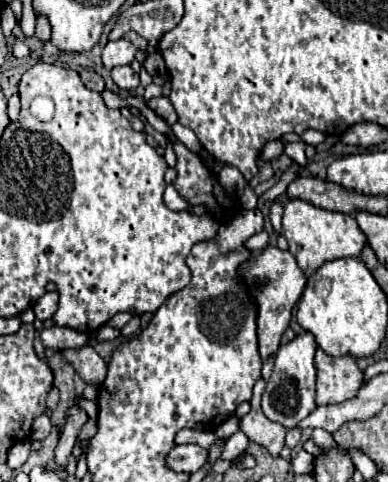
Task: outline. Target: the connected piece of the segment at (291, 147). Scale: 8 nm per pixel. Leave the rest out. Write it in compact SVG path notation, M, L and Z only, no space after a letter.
M302 141L287 143L284 145L284 154L300 166L306 166L307 158L305 155L306 144Z

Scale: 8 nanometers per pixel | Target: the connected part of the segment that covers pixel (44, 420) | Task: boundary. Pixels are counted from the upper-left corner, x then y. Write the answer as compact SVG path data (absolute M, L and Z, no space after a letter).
M46 413L38 415L38 417L34 419L34 423L32 423L32 437L34 437L36 441L42 441L42 439L46 439L46 437L50 435L50 431L52 431L52 421L50 421L50 417L48 417Z

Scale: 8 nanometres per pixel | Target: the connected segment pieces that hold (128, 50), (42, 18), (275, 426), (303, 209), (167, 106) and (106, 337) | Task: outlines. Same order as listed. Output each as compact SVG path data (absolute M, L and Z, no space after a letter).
M122 37L118 41L106 43L102 51L102 63L106 69L112 69L116 65L130 65L134 61L134 55L136 55L136 47L126 37Z
M38 15L36 17L36 37L40 41L48 41L50 39L50 23L48 23L46 15Z
M260 377L254 385L254 395L250 399L252 409L250 413L240 421L240 429L248 435L250 441L260 443L262 447L266 447L272 455L278 455L280 449L284 447L284 435L286 429L280 423L272 423L270 419L266 419L266 415L260 409L260 395L266 387L266 381Z
M290 199L284 205L282 235L288 239L288 251L296 257L298 267L304 271L306 277L310 277L320 265L328 261L342 257L358 257L362 247L366 245L366 237L352 215L324 211L320 207L312 207L312 203L304 203L302 199Z
M156 97L156 99L150 99L148 101L148 107L154 109L164 121L168 121L170 125L178 121L178 115L176 115L176 109L172 107L172 101L168 97Z
M104 325L101 327L95 336L95 340L99 342L112 341L120 336L120 330L110 327L109 325Z

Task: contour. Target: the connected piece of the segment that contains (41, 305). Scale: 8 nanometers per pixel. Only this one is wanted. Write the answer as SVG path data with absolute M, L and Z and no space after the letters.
M46 293L38 299L38 303L34 305L34 313L36 313L36 319L52 319L54 313L58 309L58 293Z

